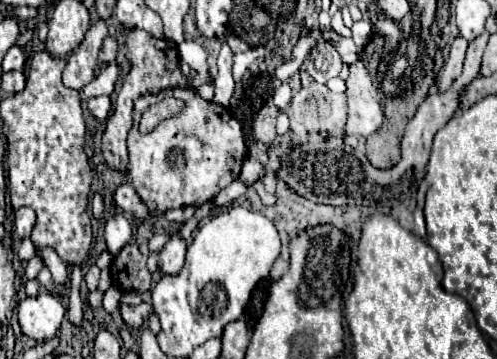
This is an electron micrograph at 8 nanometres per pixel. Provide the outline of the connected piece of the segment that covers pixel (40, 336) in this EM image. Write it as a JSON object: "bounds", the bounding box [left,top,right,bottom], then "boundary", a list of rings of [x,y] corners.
{"bounds":[17,293,65,343],"boundary":[[[49,293],[27,297],[17,307],[17,319],[21,331],[39,343],[55,337],[57,329],[61,327],[63,315],[65,315],[65,307],[57,301],[55,295]]]}

